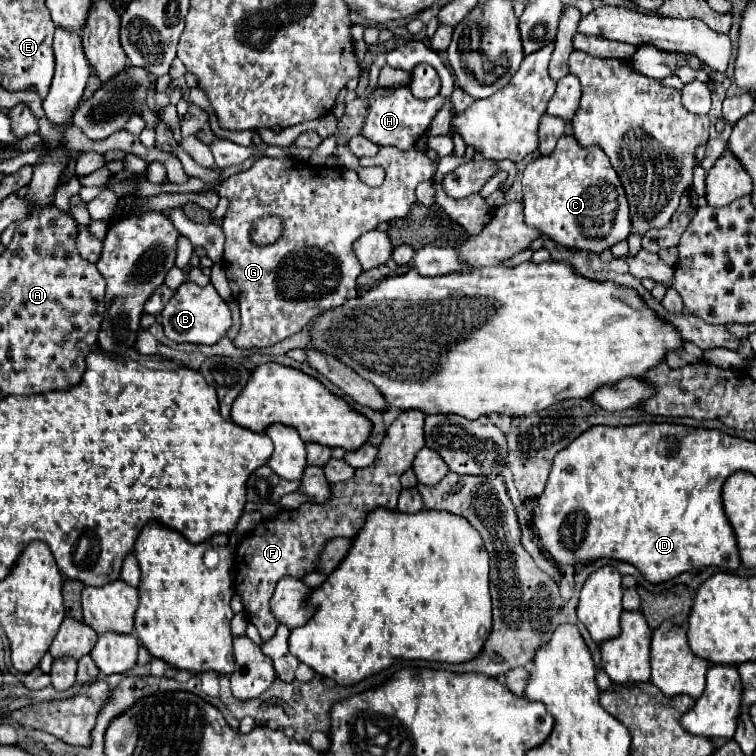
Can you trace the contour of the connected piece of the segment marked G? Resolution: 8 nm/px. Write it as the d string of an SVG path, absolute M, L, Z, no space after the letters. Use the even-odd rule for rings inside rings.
M381 148L373 158L361 158L361 166L381 166L385 170L385 180L381 186L367 186L361 182L355 170L347 168L323 168L307 166L299 160L275 160L261 158L249 170L229 176L219 186L219 196L229 198L231 206L223 216L225 232L225 270L229 278L231 292L241 308L241 328L233 344L237 348L265 348L273 346L309 326L321 314L339 308L351 298L357 298L357 276L361 266L353 254L353 242L369 230L375 230L379 222L407 216L415 198L415 188L419 182L431 180L437 172L437 162L427 154L411 148L401 152L397 148ZM265 216L275 216L283 222L283 234L273 244L255 244L249 236L253 224Z

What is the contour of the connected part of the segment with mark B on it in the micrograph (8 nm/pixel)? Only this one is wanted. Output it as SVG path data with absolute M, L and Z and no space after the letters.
M181 284L181 288L175 292L175 296L167 302L165 310L161 312L161 324L165 330L165 336L173 342L191 342L191 344L217 344L227 330L231 328L231 312L227 304L221 300L217 290L207 284L207 286L197 286L197 284Z

